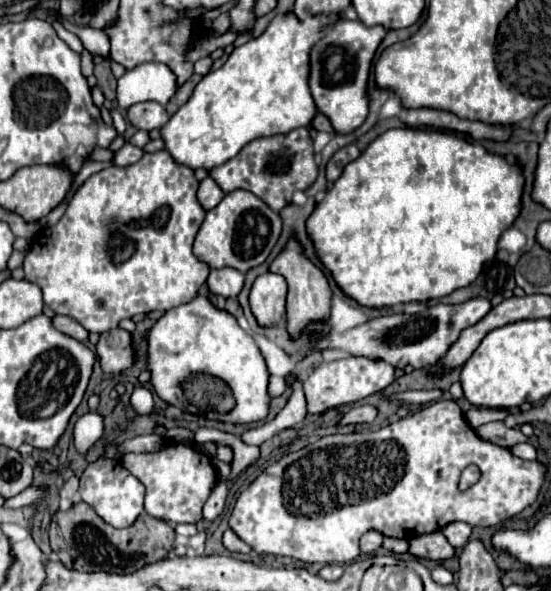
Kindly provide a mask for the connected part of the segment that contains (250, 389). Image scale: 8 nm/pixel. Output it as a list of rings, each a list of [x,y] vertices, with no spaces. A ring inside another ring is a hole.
[[[195,295],[189,303],[165,311],[165,315],[153,323],[147,331],[147,369],[151,371],[151,385],[157,395],[185,412],[199,414],[199,409],[185,401],[183,383],[193,373],[207,373],[223,379],[235,397],[235,407],[223,415],[223,421],[253,423],[265,419],[269,413],[269,373],[261,351],[253,337],[237,325],[235,317],[217,309],[205,295]]]

